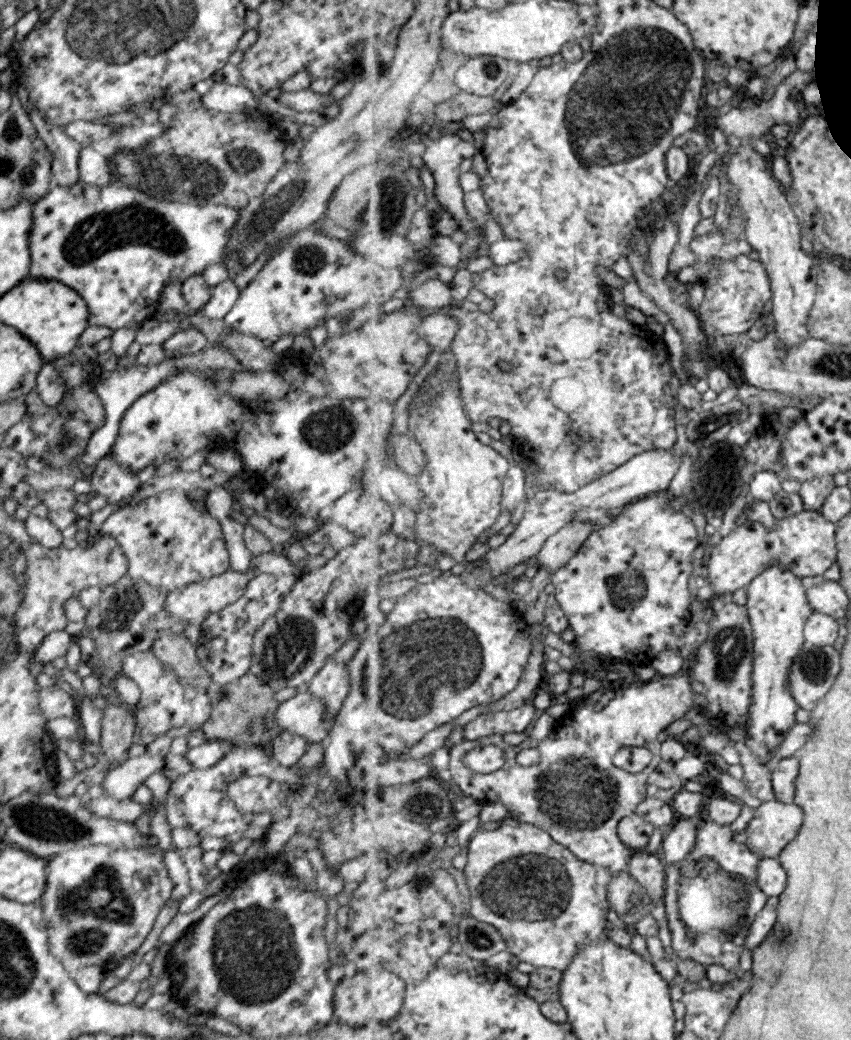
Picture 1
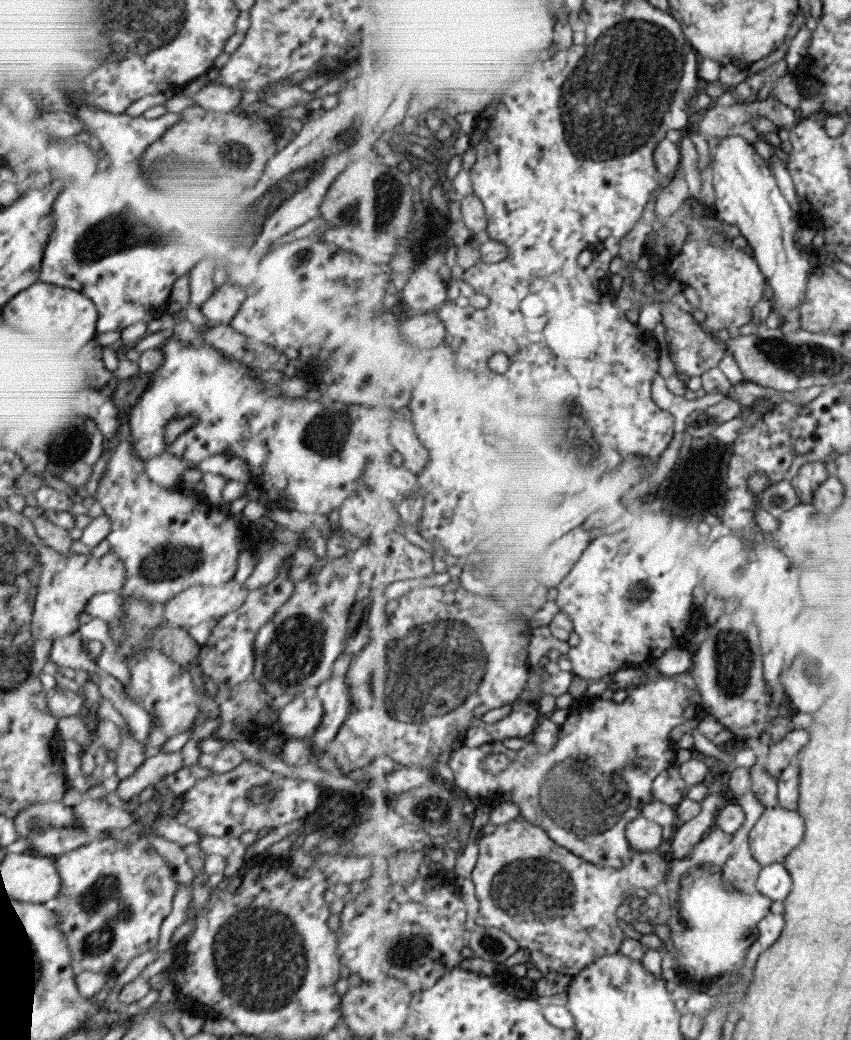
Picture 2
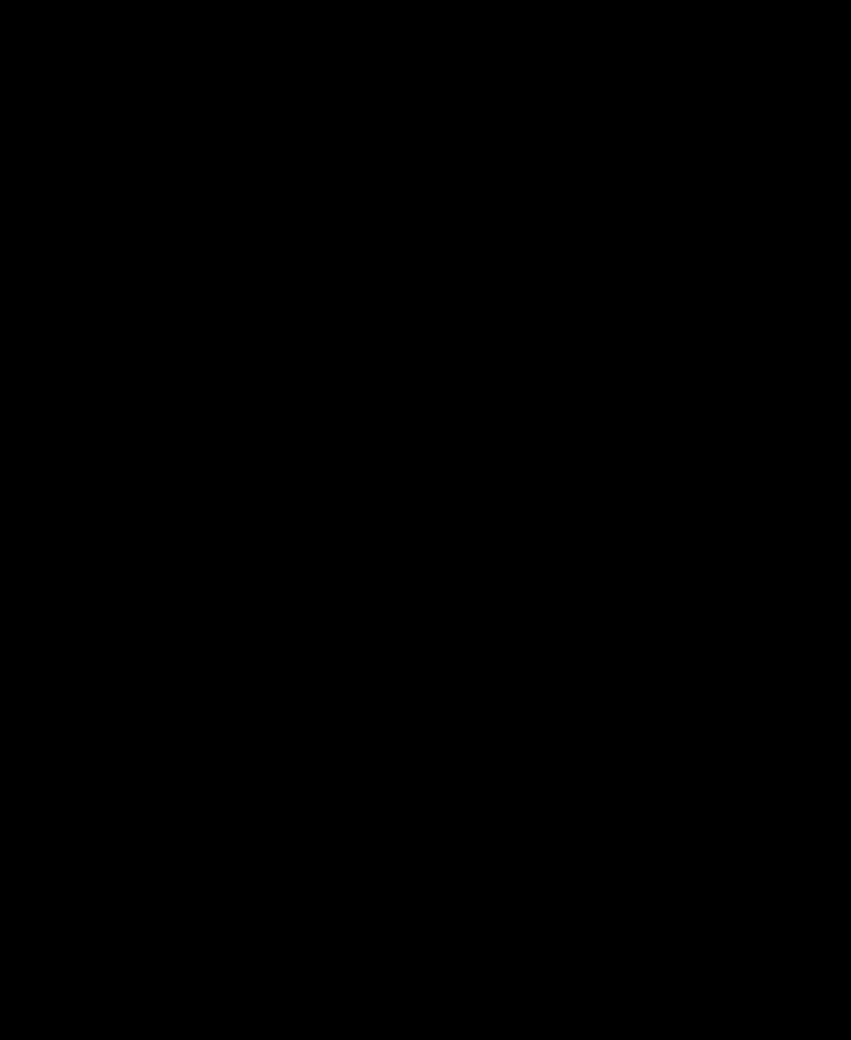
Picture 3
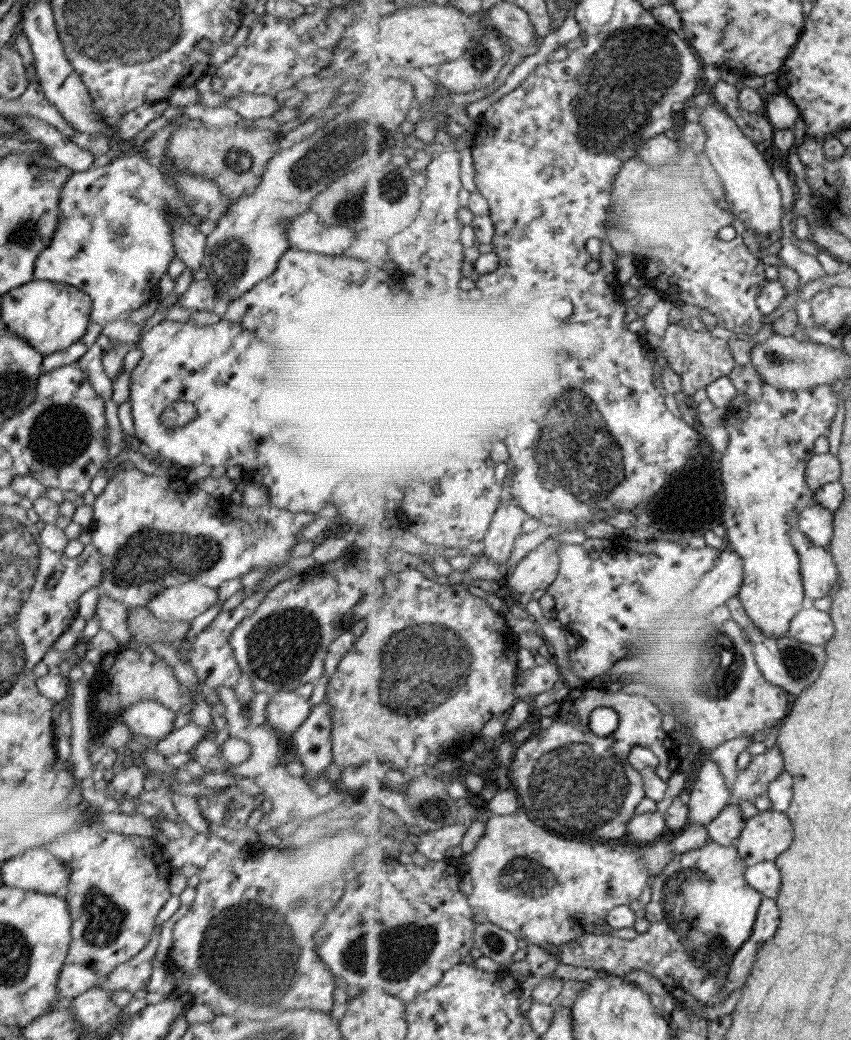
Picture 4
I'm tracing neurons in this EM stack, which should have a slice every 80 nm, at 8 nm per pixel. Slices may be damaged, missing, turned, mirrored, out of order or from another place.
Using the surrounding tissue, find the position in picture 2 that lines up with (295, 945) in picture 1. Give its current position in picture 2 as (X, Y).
(301, 949)

